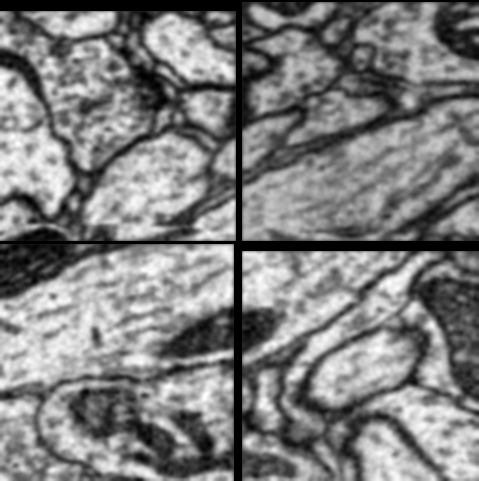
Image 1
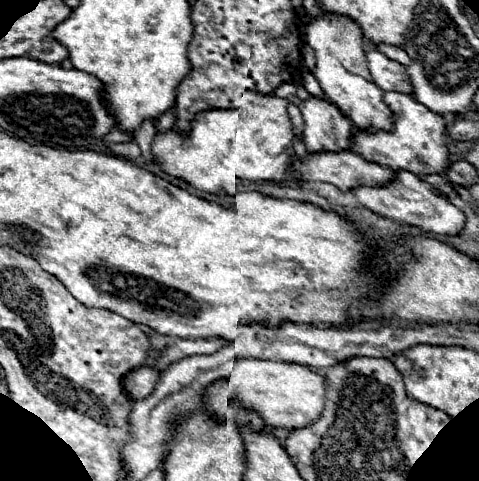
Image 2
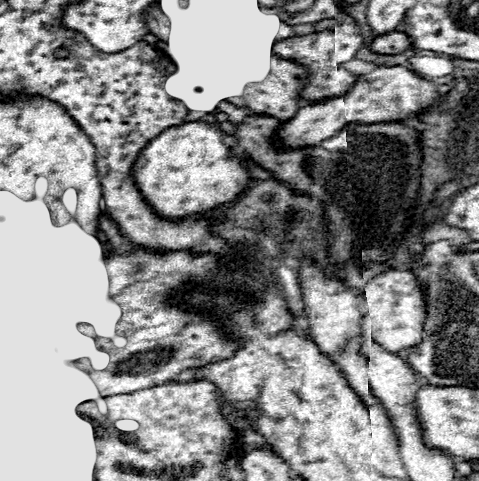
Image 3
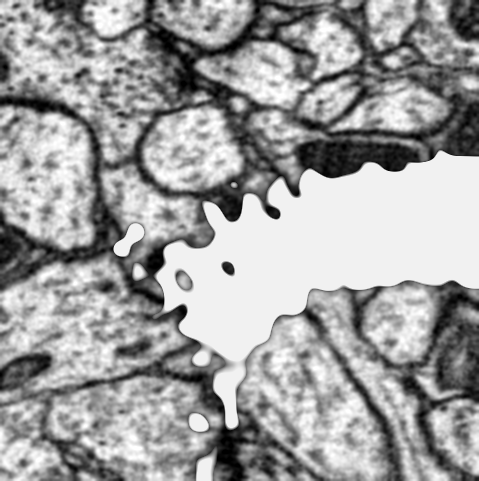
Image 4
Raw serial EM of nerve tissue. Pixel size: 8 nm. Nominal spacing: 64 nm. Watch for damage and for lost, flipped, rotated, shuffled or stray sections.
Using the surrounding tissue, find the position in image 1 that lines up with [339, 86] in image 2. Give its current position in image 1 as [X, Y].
[207, 75]

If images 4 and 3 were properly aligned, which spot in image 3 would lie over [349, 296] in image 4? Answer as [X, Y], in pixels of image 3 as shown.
[350, 310]

